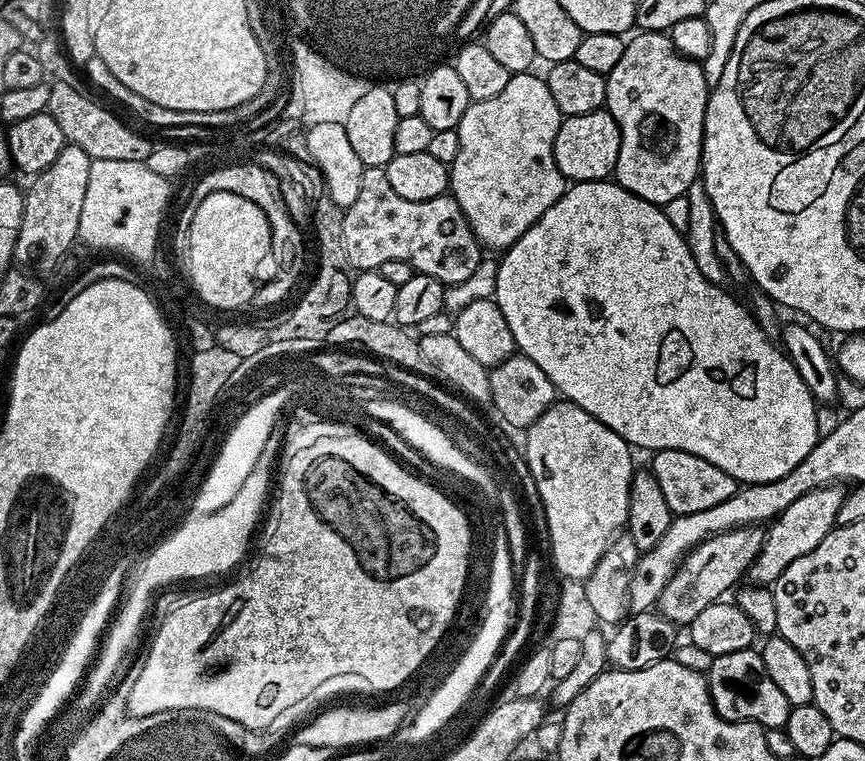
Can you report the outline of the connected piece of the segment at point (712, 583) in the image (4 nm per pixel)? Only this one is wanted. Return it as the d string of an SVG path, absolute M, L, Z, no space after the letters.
M760 526L735 528L706 538L697 548L688 551L661 592L659 612L674 625L691 626L706 606L723 601L727 597L724 595L728 591L729 595L745 579L748 568L762 550L765 533Z

